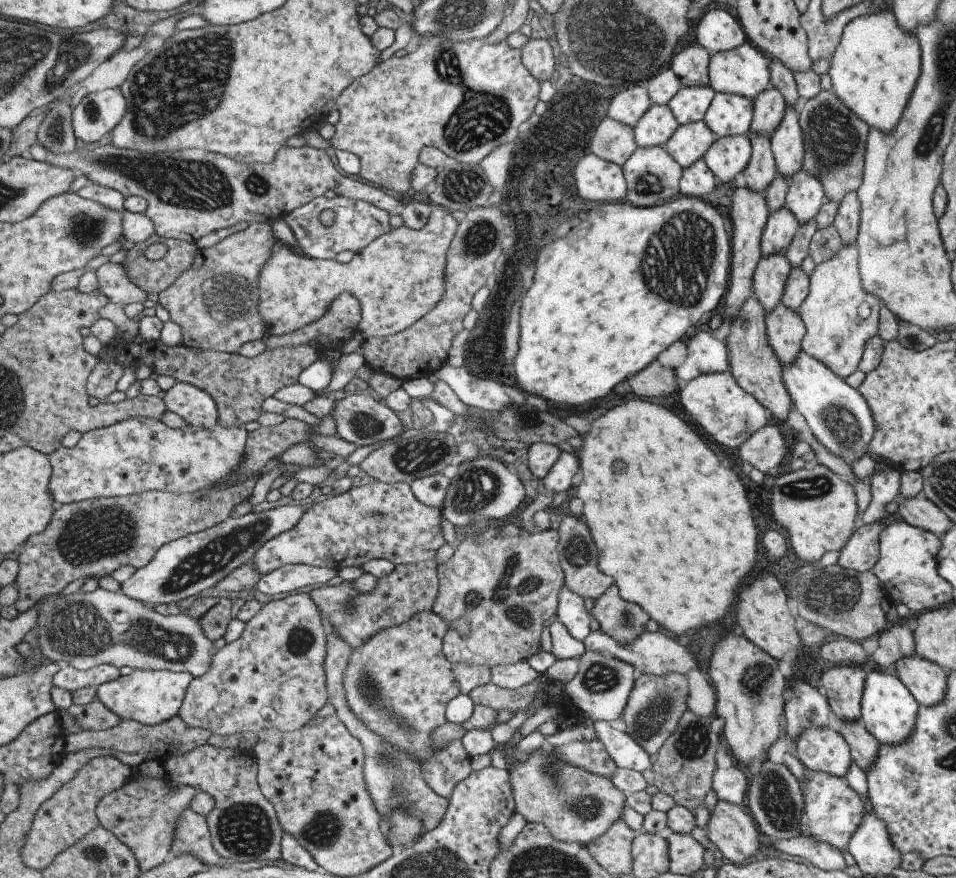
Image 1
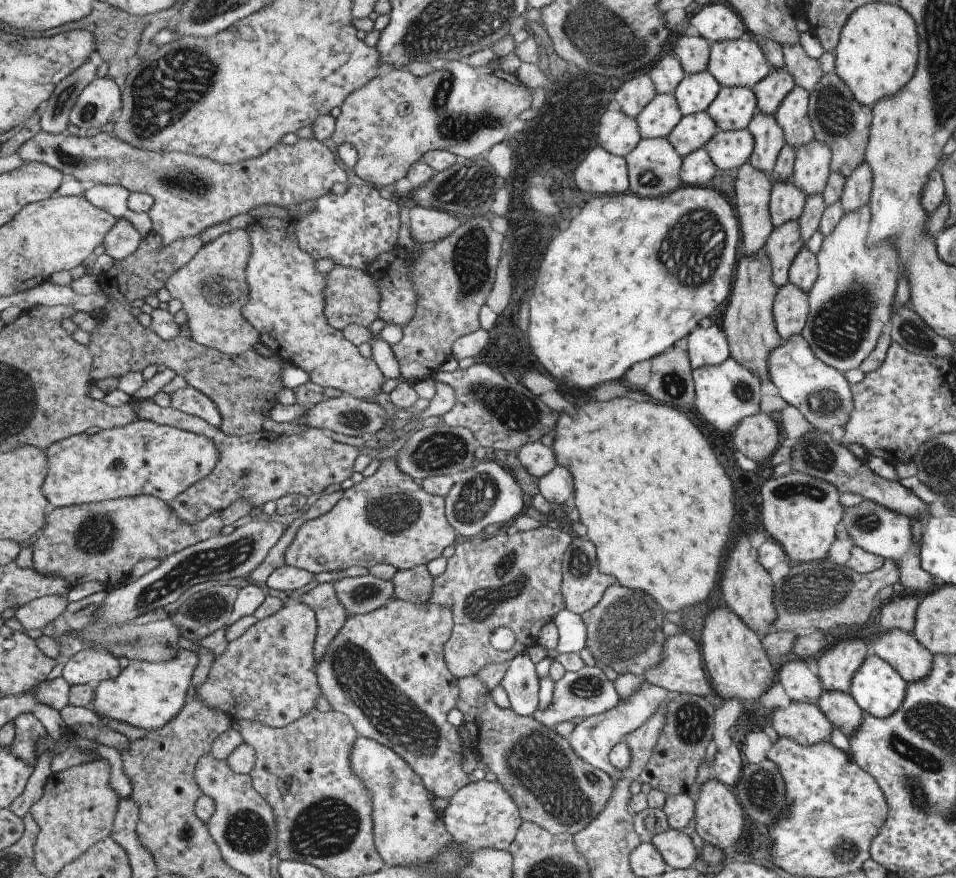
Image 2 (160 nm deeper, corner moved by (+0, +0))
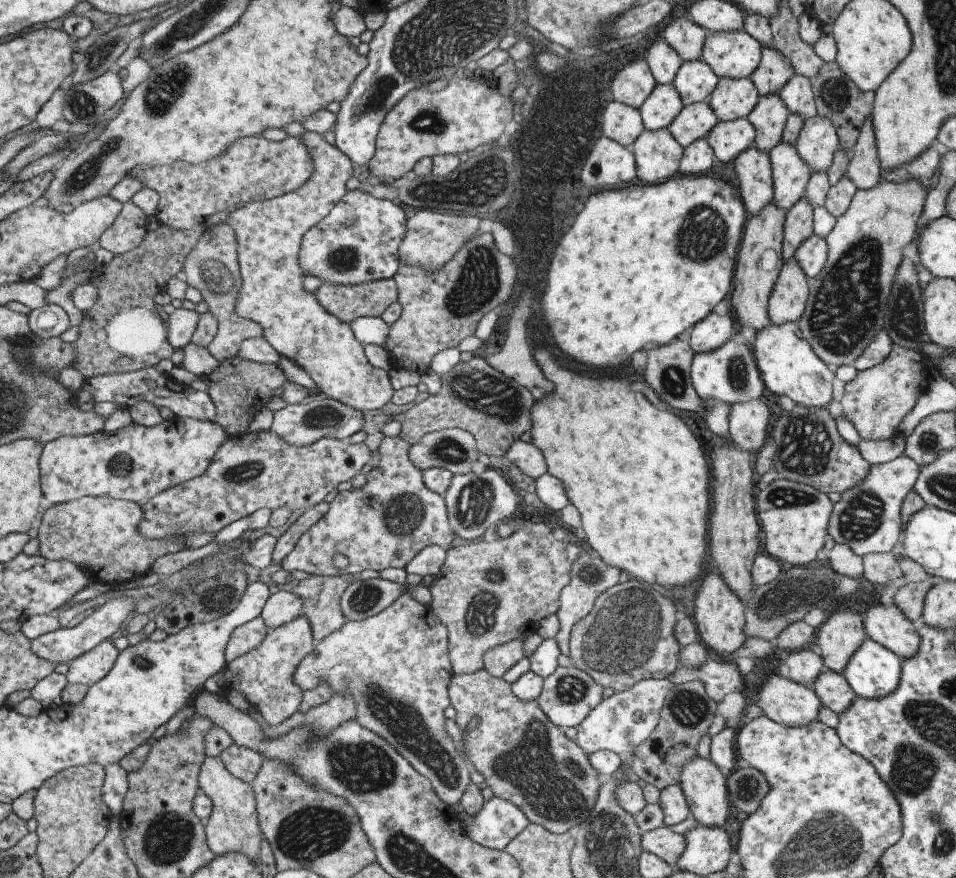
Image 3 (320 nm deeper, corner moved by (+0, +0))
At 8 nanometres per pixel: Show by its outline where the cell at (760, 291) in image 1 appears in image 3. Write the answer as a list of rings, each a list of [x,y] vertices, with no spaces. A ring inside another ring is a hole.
[[[805,196],[785,213],[782,226],[782,260],[794,256],[795,249],[812,233],[812,206]]]

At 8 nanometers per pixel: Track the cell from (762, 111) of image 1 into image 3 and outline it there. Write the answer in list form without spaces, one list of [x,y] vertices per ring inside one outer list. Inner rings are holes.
[[[772,47],[761,49],[761,58],[748,76],[759,95],[777,93],[783,83],[794,73],[789,60]]]

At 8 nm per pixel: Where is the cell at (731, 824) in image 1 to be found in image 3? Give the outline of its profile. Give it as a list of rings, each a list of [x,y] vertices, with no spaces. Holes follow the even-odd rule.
[[[695,755],[681,765],[678,785],[688,804],[689,812],[693,818],[705,826],[718,826],[723,829],[723,823],[728,815],[728,797],[726,789],[726,777],[710,759]]]

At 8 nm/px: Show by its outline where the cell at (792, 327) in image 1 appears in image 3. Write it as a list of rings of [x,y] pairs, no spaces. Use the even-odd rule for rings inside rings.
[[[794,256],[782,262],[766,304],[771,324],[795,323],[799,320],[806,303],[806,279]]]

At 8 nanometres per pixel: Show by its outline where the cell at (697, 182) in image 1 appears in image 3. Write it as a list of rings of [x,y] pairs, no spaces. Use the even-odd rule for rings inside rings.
[[[705,138],[694,140],[682,148],[678,173],[681,175],[708,174],[713,164],[713,156],[713,151]]]

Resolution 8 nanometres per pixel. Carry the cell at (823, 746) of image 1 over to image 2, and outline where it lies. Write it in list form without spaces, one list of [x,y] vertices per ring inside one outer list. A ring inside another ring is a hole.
[[[791,701],[785,708],[775,708],[769,713],[769,723],[779,737],[793,739],[809,746],[828,741],[832,724],[815,703]]]

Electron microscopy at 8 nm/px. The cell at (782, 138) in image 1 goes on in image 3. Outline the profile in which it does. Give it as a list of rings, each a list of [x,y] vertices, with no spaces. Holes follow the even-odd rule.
[[[794,72],[777,93],[789,113],[801,115],[804,120],[816,115],[812,83],[806,76]]]

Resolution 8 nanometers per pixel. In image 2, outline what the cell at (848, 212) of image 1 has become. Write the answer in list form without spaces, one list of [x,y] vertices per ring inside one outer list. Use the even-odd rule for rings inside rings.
[[[864,158],[845,178],[842,193],[839,198],[844,212],[859,208],[868,202],[872,187],[870,166]]]

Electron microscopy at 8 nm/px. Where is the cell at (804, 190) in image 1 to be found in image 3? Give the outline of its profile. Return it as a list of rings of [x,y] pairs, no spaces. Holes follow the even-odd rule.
[[[817,114],[802,122],[794,145],[798,155],[811,171],[826,171],[839,146],[838,136],[831,121]]]

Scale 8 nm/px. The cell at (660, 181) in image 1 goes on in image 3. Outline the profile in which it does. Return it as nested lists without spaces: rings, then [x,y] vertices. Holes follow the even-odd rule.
[[[668,127],[654,131],[643,129],[631,144],[634,154],[635,176],[637,182],[646,185],[663,182],[669,177],[678,174],[679,161],[682,155],[682,146],[671,136]]]

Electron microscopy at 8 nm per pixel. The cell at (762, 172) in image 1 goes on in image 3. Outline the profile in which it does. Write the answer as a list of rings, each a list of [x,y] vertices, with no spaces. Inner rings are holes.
[[[778,93],[758,95],[755,106],[746,116],[754,128],[754,146],[768,152],[781,141],[782,130],[788,115],[787,107]]]

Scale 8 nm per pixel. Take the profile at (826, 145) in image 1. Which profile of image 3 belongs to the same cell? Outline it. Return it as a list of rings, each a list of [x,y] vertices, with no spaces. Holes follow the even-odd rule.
[[[835,61],[822,63],[811,83],[816,114],[827,117],[831,121],[838,136],[839,147],[850,155],[864,118],[871,114],[874,91],[861,92],[847,75],[843,74]]]

